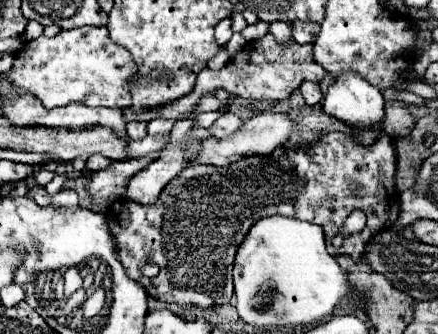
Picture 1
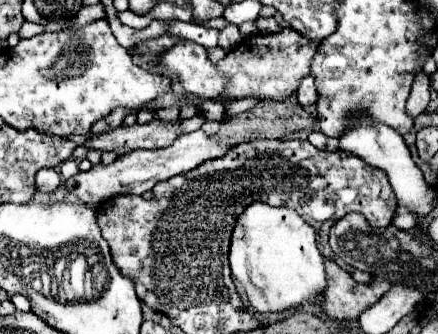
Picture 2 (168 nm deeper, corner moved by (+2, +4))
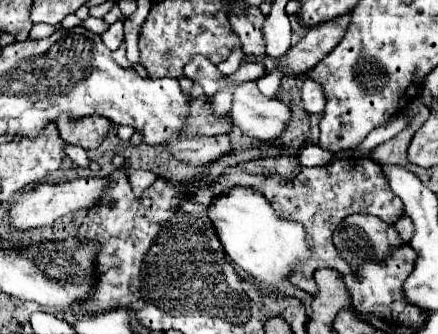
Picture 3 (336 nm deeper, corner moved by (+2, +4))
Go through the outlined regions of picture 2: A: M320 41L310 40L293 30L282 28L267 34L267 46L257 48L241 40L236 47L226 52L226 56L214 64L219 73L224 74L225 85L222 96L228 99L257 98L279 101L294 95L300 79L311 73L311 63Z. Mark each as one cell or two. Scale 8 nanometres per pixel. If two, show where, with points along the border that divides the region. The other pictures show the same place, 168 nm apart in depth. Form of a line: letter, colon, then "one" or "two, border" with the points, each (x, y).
A: one

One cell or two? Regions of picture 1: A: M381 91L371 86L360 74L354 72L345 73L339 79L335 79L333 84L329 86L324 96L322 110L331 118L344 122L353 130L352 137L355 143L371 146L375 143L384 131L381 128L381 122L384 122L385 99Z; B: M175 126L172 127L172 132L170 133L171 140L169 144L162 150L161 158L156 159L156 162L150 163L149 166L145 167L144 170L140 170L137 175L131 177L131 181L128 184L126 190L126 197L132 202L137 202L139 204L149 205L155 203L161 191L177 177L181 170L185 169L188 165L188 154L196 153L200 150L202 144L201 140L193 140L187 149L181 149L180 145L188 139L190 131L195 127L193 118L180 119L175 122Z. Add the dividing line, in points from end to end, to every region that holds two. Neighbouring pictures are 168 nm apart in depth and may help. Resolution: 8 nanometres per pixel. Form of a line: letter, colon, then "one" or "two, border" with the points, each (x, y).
A: one
B: one

